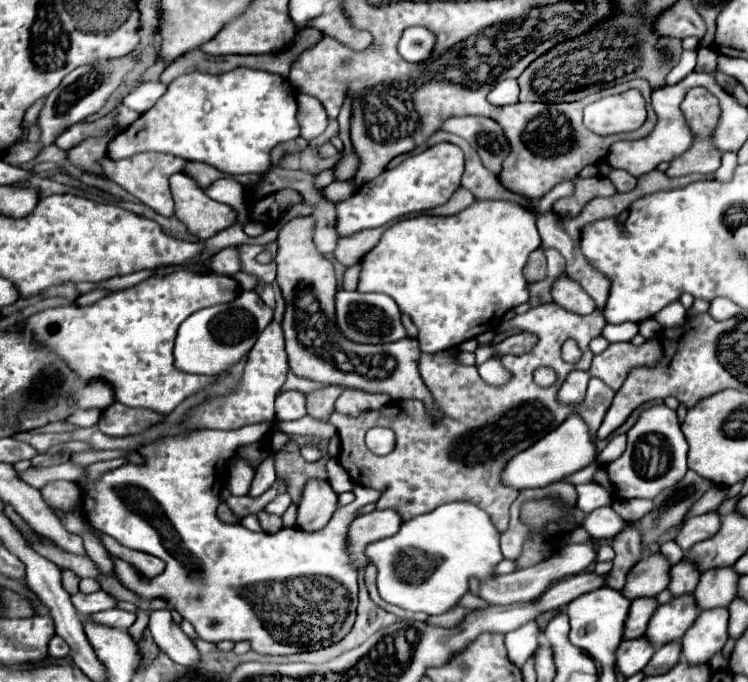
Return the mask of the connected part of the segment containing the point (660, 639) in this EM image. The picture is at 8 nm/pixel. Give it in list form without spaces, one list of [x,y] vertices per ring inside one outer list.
[[[682,594],[678,598],[672,598],[670,602],[658,606],[644,636],[648,636],[656,646],[664,646],[672,640],[678,642],[694,624],[698,614],[700,608],[694,600],[694,594]]]

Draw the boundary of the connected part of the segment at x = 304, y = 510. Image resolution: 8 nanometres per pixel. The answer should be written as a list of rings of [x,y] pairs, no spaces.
[[[312,478],[304,486],[296,526],[302,530],[320,530],[322,526],[328,524],[336,508],[338,508],[338,494],[332,490],[330,482]]]

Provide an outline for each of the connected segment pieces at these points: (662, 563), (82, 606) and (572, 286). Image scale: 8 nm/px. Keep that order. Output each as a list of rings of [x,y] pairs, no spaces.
[[[658,552],[648,558],[642,558],[634,570],[630,570],[626,580],[626,598],[634,600],[640,596],[658,596],[670,584],[670,562]]]
[[[92,592],[92,594],[72,594],[72,604],[74,608],[78,610],[78,614],[94,614],[94,612],[100,612],[100,610],[108,610],[108,608],[114,608],[116,602],[114,598],[108,598],[108,594],[102,594],[102,592]]]
[[[560,274],[560,278],[554,280],[552,298],[558,306],[562,306],[570,312],[576,312],[576,314],[590,314],[590,312],[596,310],[594,300],[568,274]]]

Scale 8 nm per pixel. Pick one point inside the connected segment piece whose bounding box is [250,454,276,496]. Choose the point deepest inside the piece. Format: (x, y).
(265, 475)

